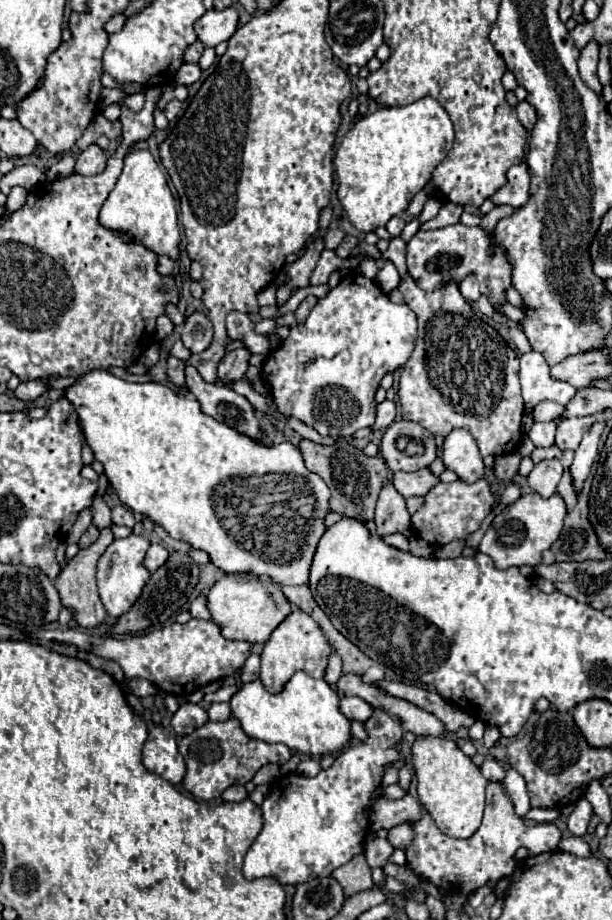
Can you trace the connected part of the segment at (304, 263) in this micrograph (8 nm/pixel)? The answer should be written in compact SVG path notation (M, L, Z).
M316 238L312 244L308 244L306 252L294 264L286 264L286 272L290 272L290 284L286 284L286 288L278 288L278 306L282 306L292 296L292 292L296 292L298 288L306 288L310 284L310 274L314 272L322 250L324 242L322 238Z

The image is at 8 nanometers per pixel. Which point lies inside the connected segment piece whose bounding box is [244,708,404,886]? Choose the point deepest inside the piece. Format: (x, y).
(311, 825)

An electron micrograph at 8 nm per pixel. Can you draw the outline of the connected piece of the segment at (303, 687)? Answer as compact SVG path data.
M296 672L280 694L270 694L264 690L262 682L242 684L242 690L230 700L232 716L242 722L242 728L248 736L266 740L270 744L282 742L290 750L322 756L342 750L350 738L350 720L340 712L340 698L336 690L324 682L314 680L306 672Z

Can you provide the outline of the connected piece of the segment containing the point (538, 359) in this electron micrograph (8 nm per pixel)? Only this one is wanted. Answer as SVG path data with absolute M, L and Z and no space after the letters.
M528 352L520 356L520 384L528 410L532 410L540 400L568 404L576 392L572 384L550 378L548 364L540 352Z

